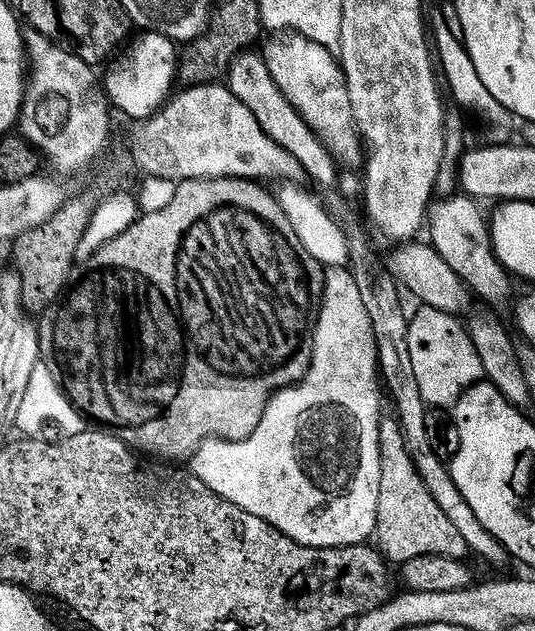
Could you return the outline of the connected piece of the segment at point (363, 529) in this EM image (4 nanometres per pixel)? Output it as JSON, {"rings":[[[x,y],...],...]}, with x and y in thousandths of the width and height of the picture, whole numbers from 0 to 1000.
{"rings":[[[619,422],[607,428],[607,455],[600,464],[600,487],[585,512],[585,563],[578,572],[578,586],[561,605],[550,612],[531,612],[503,628],[503,639],[469,691],[445,700],[426,700],[422,694],[394,693],[376,702],[357,727],[357,750],[387,773],[404,780],[406,788],[421,789],[449,808],[469,811],[514,835],[525,846],[544,849],[568,865],[665,865],[680,861],[682,853],[705,838],[705,788],[708,786],[708,672],[716,661],[712,650],[716,618],[708,610],[705,585],[705,553],[697,548],[697,521],[686,501],[686,488],[679,488],[679,474],[671,471],[671,455],[664,452],[658,426],[645,422]]]}

